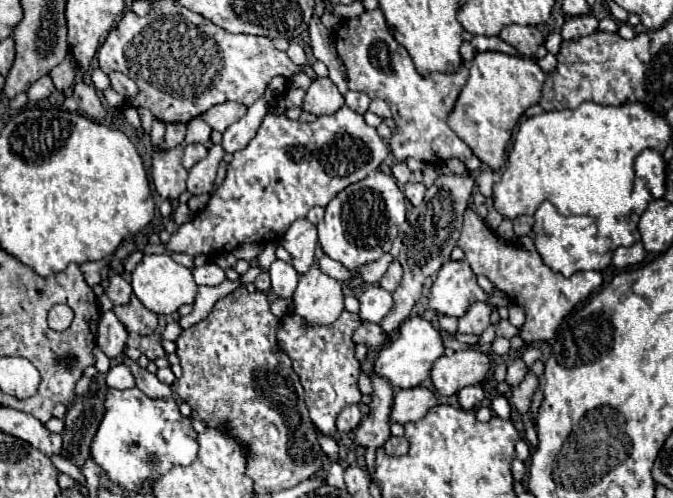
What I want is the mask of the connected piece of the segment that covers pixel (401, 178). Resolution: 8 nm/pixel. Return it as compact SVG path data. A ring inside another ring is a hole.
M396 163L392 165L392 175L396 177L398 185L406 185L410 181L411 171L406 163Z

